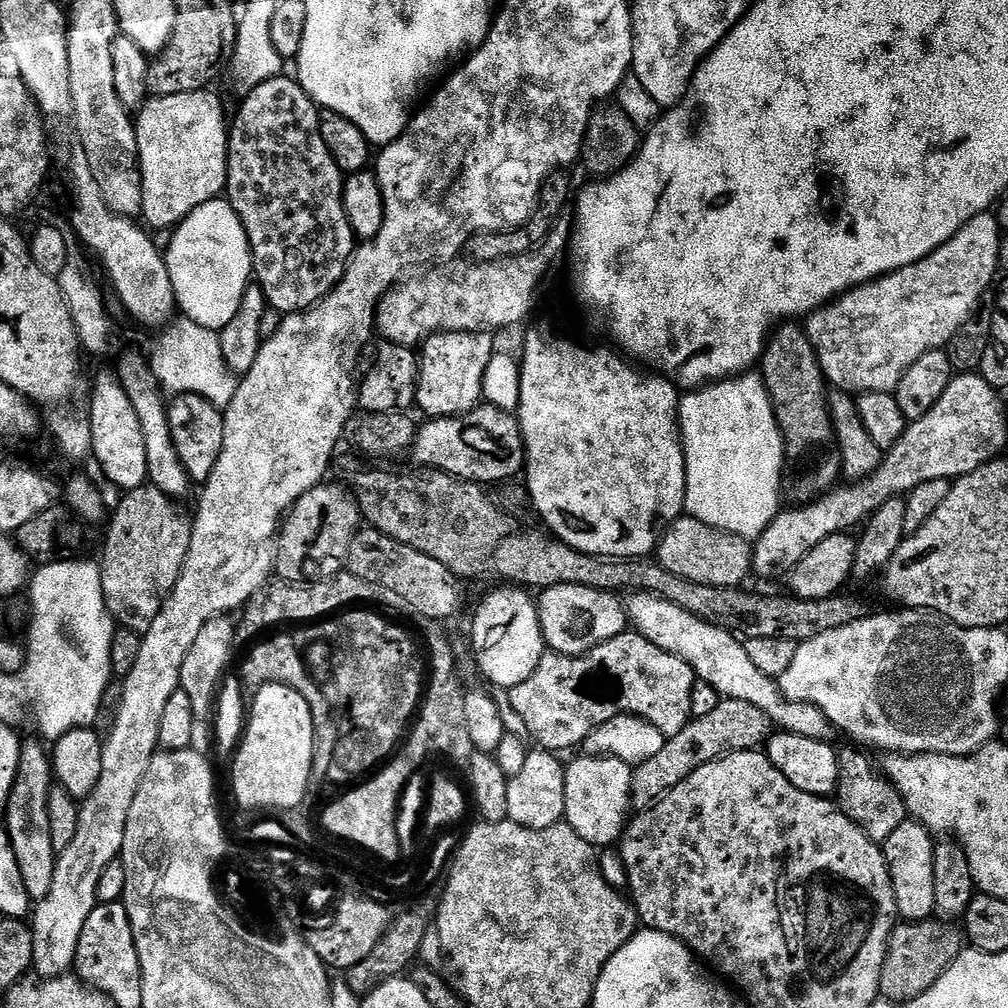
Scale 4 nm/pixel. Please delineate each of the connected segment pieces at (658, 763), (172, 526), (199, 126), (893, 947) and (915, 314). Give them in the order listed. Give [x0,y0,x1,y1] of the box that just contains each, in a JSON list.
[[632,699,773,810],[99,482,192,634],[135,93,230,229],[880,918,966,1002],[806,211,1002,394]]

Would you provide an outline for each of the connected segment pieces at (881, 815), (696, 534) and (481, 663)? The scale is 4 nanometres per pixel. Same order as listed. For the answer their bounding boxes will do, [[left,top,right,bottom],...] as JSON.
[[834,747,909,842],[654,514,753,588],[472,587,546,690]]

